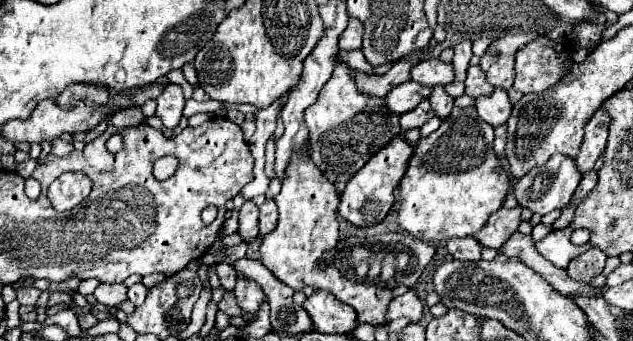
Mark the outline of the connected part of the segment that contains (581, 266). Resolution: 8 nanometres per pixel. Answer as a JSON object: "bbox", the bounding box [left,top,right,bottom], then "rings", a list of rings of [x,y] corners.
{"bbox":[567,248,607,284],"rings":[[[591,248],[587,254],[581,254],[577,260],[573,260],[567,266],[567,274],[577,282],[589,284],[595,276],[599,276],[603,272],[605,260],[607,260],[607,256],[599,248]]]}

